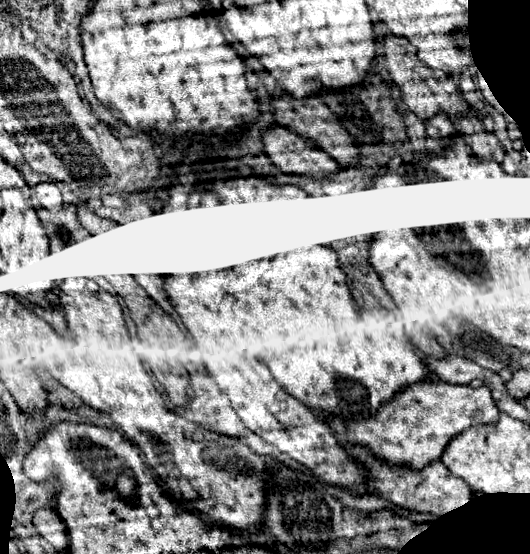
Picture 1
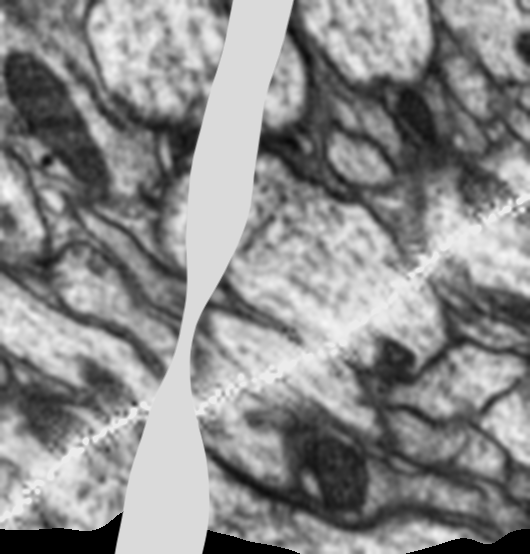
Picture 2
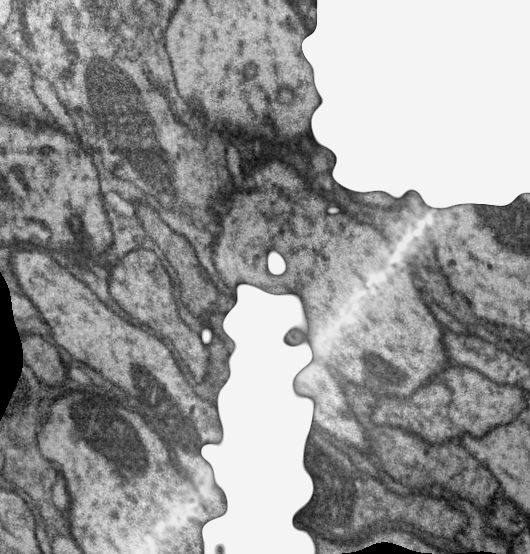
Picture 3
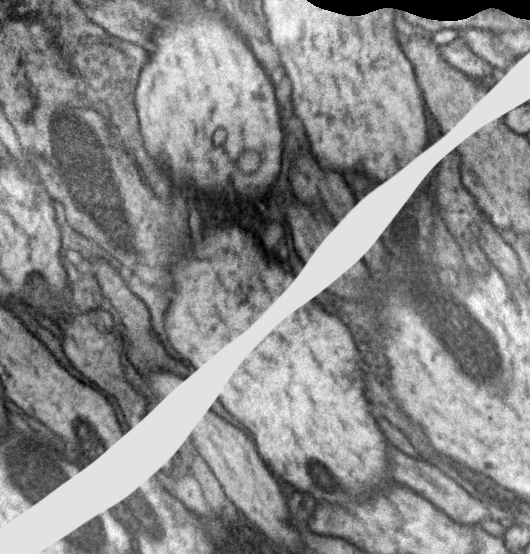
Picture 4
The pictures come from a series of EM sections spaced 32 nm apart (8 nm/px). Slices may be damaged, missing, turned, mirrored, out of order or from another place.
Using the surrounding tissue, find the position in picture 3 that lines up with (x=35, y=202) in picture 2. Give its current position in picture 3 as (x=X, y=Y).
(x=103, y=205)

